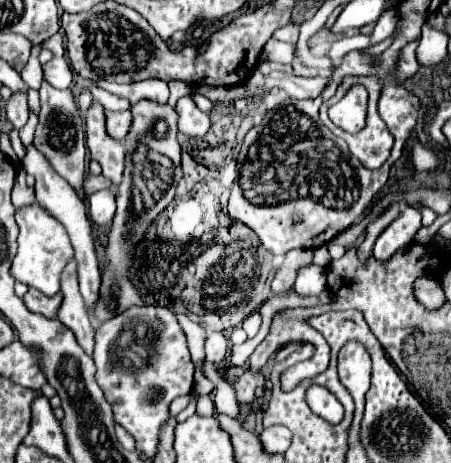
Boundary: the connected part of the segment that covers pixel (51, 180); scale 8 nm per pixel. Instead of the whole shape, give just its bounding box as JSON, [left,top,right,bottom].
[22,145,100,309]

